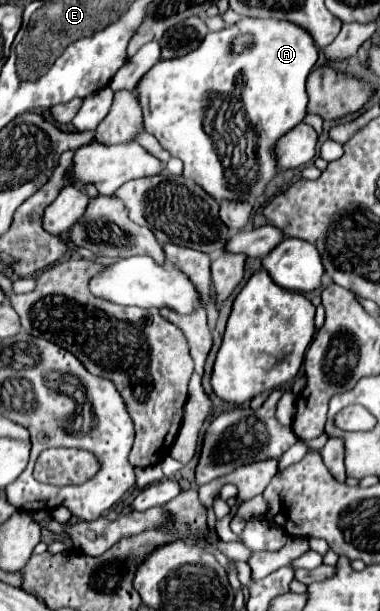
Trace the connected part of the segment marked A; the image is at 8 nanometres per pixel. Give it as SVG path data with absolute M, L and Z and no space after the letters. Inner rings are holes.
M243 18L235 26L229 26L217 34L209 32L201 46L189 54L173 60L159 60L139 80L135 94L143 108L145 128L171 156L183 162L183 176L195 180L209 196L215 196L219 202L255 202L259 196L263 196L265 186L277 174L277 140L297 126L305 116L305 82L317 58L319 50L303 28L285 20ZM245 36L249 38L249 44L243 50L235 50L233 42Z

